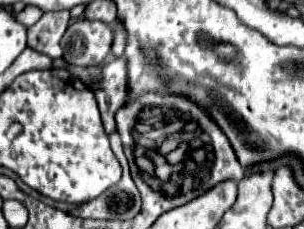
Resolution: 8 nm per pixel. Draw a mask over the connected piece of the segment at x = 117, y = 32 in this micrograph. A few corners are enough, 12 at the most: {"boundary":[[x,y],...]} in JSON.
{"boundary":[[118,20],[114,26],[112,56],[120,58],[126,48],[126,30]]}

